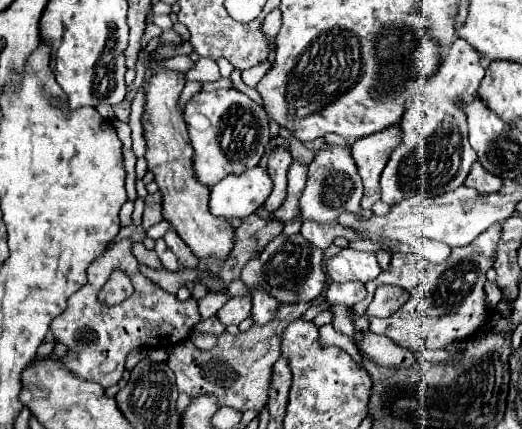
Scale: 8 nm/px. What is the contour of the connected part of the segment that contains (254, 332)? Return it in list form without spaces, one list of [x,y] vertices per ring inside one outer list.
[[[309,302],[279,306],[279,320],[275,320],[275,324],[267,324],[265,328],[255,328],[253,324],[247,332],[239,336],[231,336],[229,332],[223,332],[219,336],[217,346],[211,350],[197,350],[191,340],[183,340],[175,344],[167,364],[177,376],[179,392],[187,392],[187,394],[209,392],[217,396],[221,406],[231,406],[241,412],[255,408],[261,412],[269,394],[273,364],[281,356],[283,332],[291,322],[299,320],[309,306],[311,306]]]

